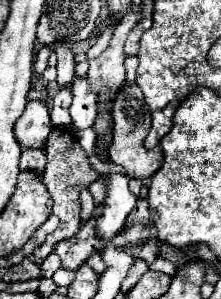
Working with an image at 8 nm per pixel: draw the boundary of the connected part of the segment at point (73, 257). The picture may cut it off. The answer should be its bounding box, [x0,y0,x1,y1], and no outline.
[55,205,101,269]

